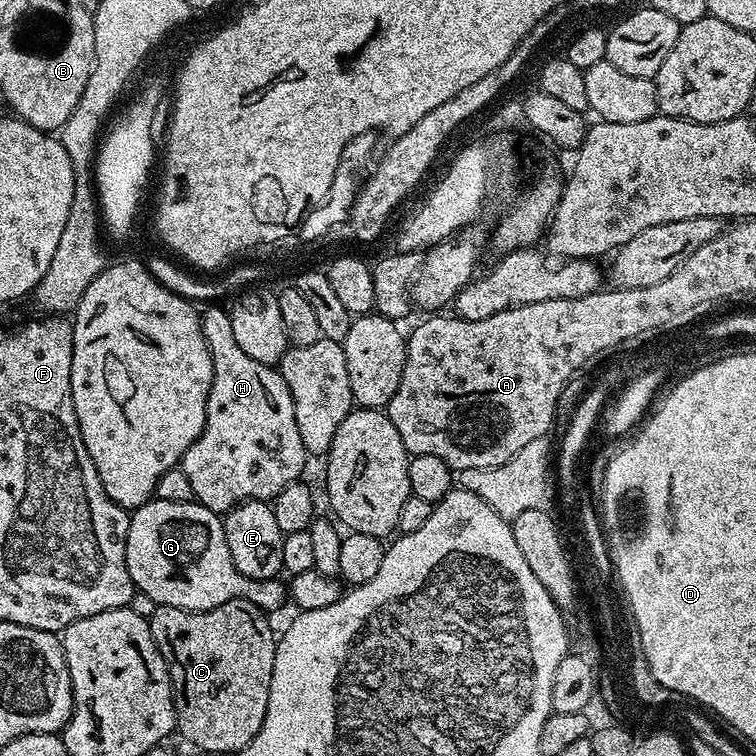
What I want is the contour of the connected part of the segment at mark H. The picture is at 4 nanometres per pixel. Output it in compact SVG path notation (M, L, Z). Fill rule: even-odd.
M216 302L209 303L205 307L208 309L200 312L202 334L210 350L214 378L206 402L206 426L190 450L186 450L182 467L186 478L190 478L195 503L206 506L211 512L223 514L244 500L275 500L279 492L286 490L286 486L297 483L303 477L300 475L304 472L306 453L298 435L298 422L294 422L294 402L286 382L273 365L254 362L250 354L242 351L242 346L238 346L234 338L231 311L218 305Z

